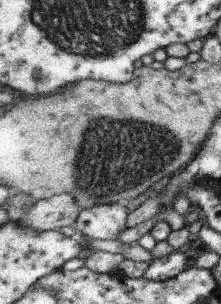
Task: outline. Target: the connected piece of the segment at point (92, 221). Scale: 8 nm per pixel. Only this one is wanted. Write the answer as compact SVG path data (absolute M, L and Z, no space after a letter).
M105 203L80 211L75 230L93 240L118 239L127 229L127 207L124 203Z

